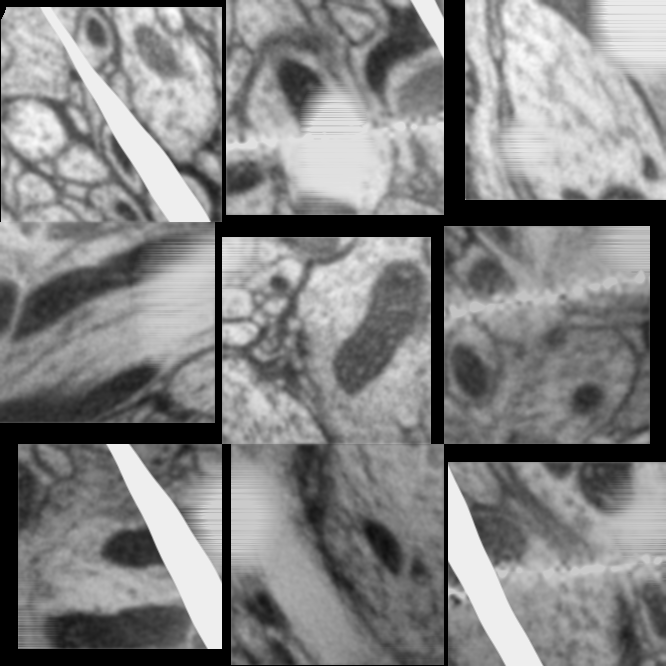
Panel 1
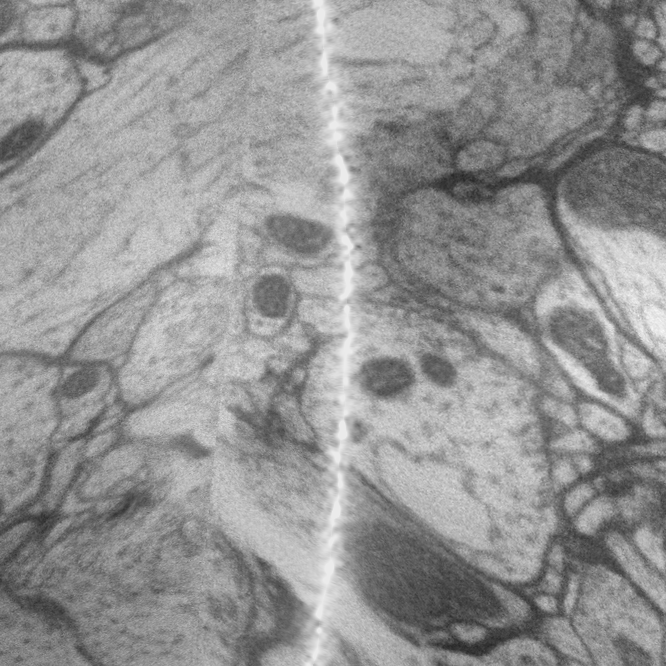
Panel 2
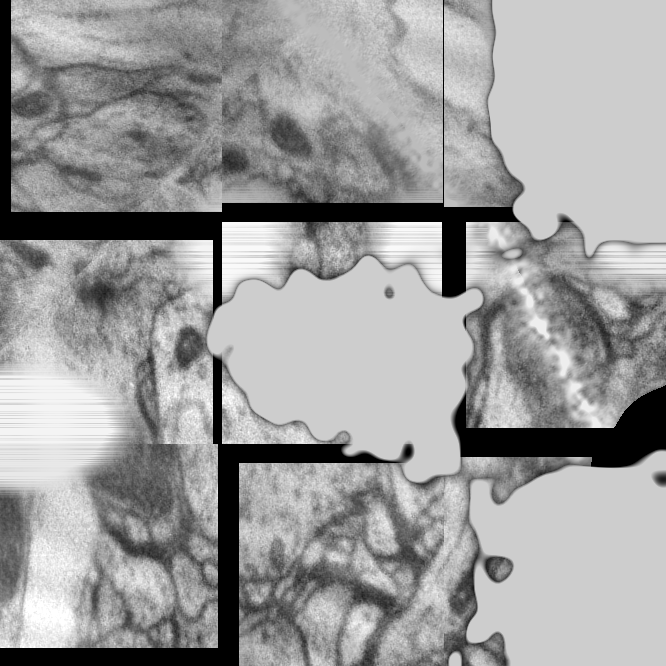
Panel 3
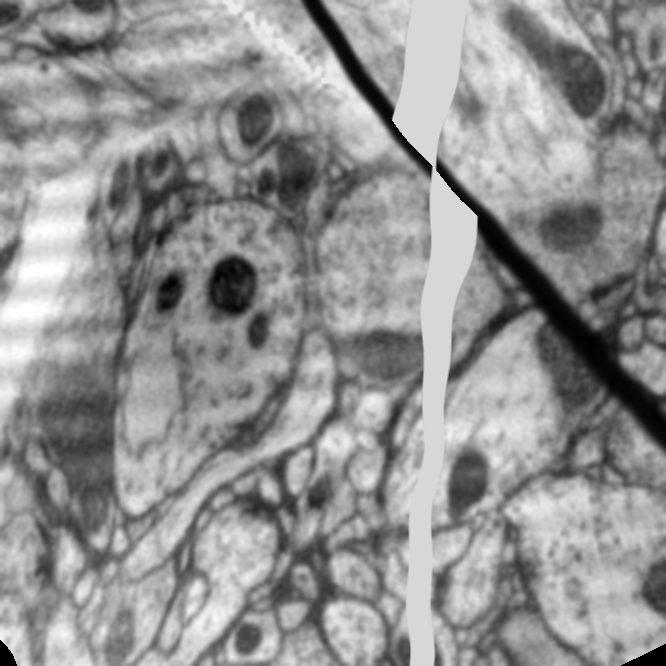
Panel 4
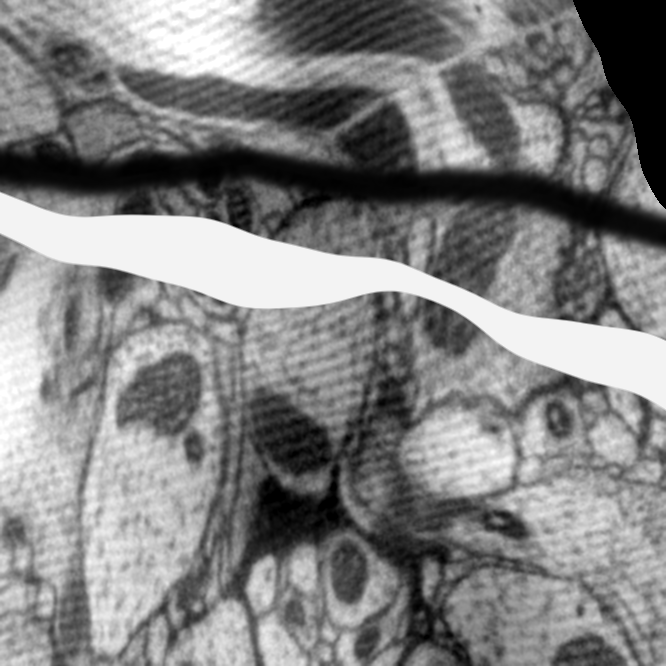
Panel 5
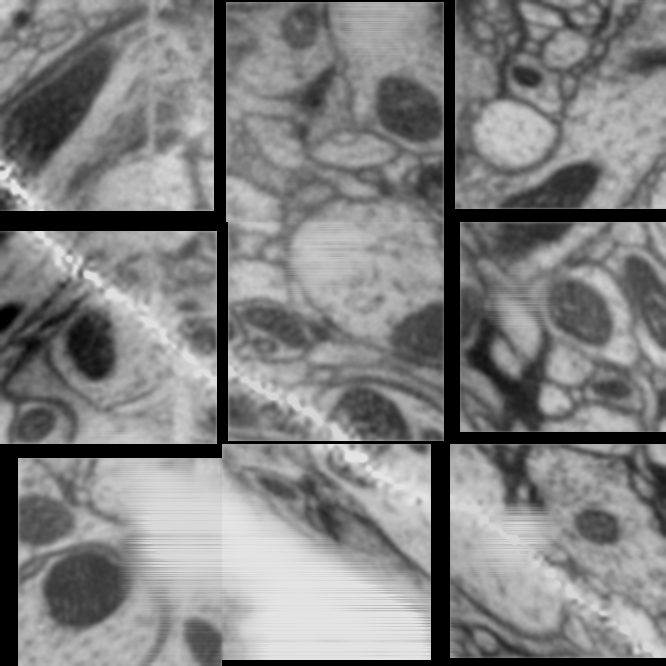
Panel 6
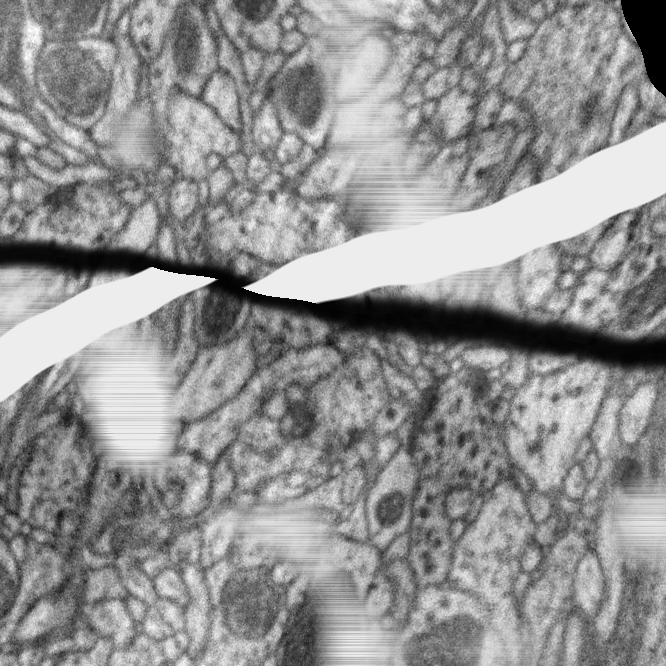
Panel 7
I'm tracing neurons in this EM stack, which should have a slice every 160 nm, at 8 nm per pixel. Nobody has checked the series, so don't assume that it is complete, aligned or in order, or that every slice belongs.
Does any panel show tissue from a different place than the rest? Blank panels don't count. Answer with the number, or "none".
7

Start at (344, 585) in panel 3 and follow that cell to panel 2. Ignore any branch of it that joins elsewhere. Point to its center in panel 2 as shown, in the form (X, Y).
(619, 544)

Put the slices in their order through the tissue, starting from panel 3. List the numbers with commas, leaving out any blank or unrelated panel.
3, 2, 4, 1, 5, 6

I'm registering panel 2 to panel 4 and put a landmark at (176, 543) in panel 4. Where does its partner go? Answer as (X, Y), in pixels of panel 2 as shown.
(597, 556)

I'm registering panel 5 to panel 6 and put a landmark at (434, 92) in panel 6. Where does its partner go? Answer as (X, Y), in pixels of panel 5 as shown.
(489, 276)

